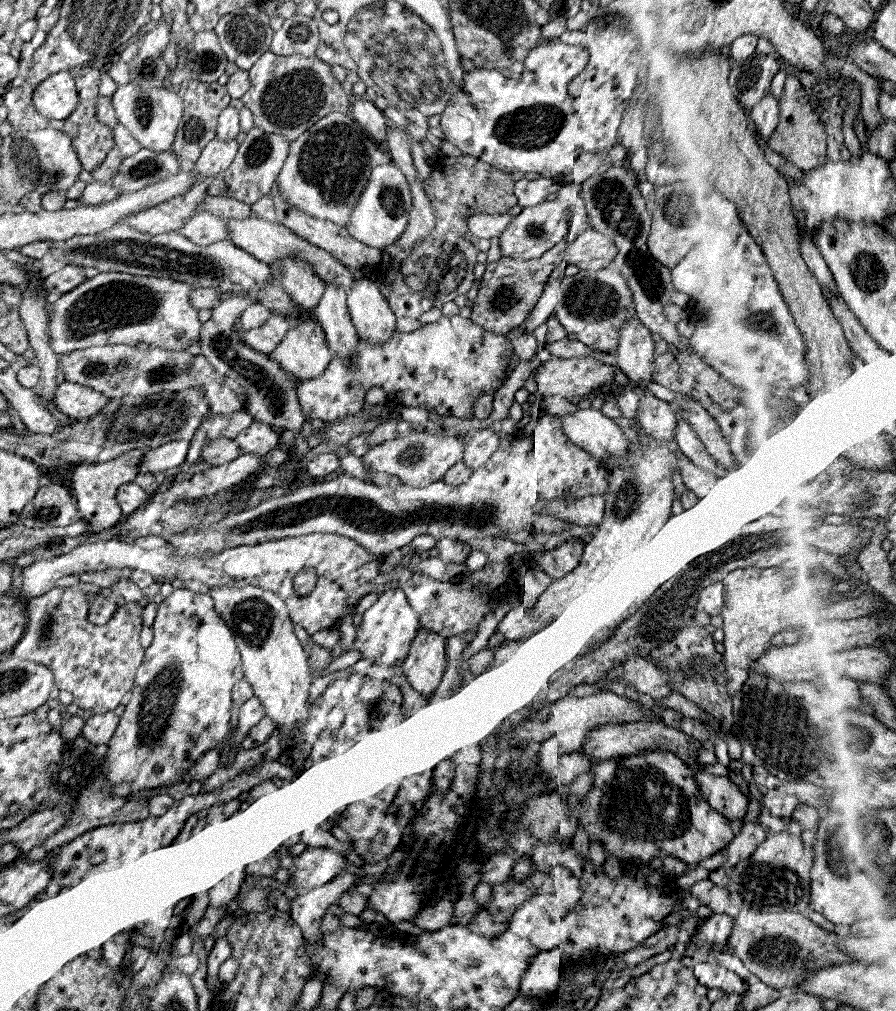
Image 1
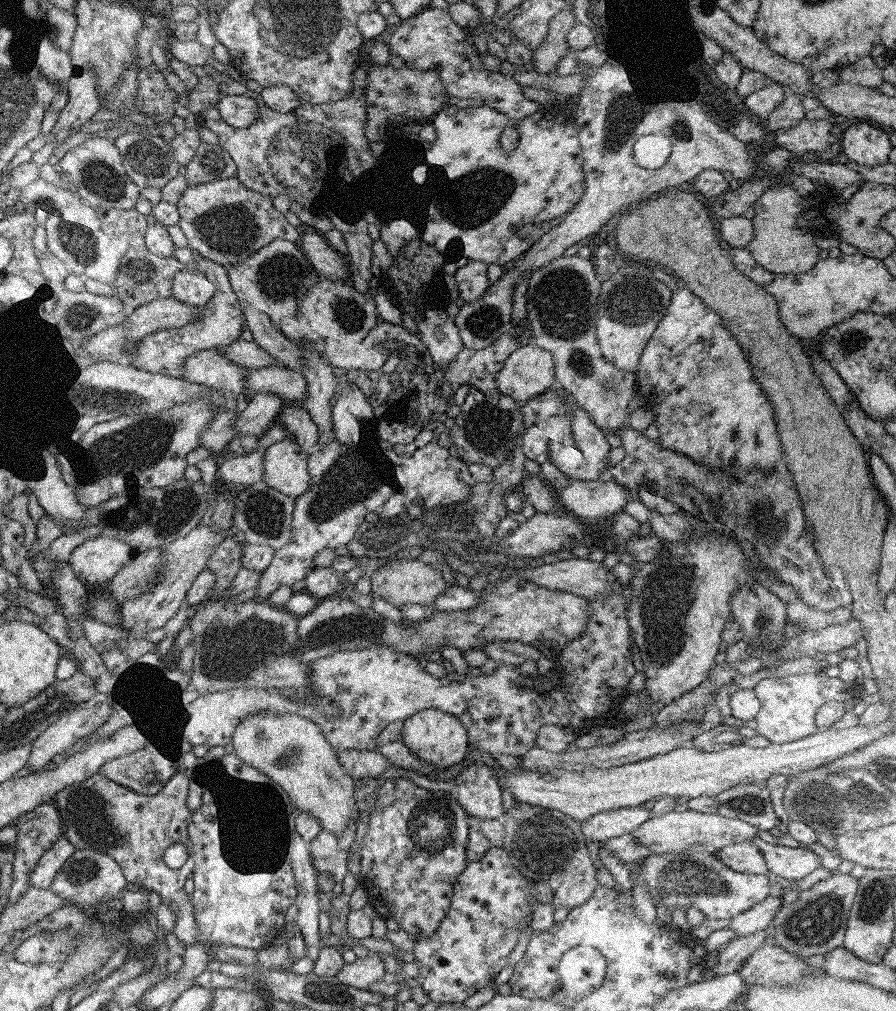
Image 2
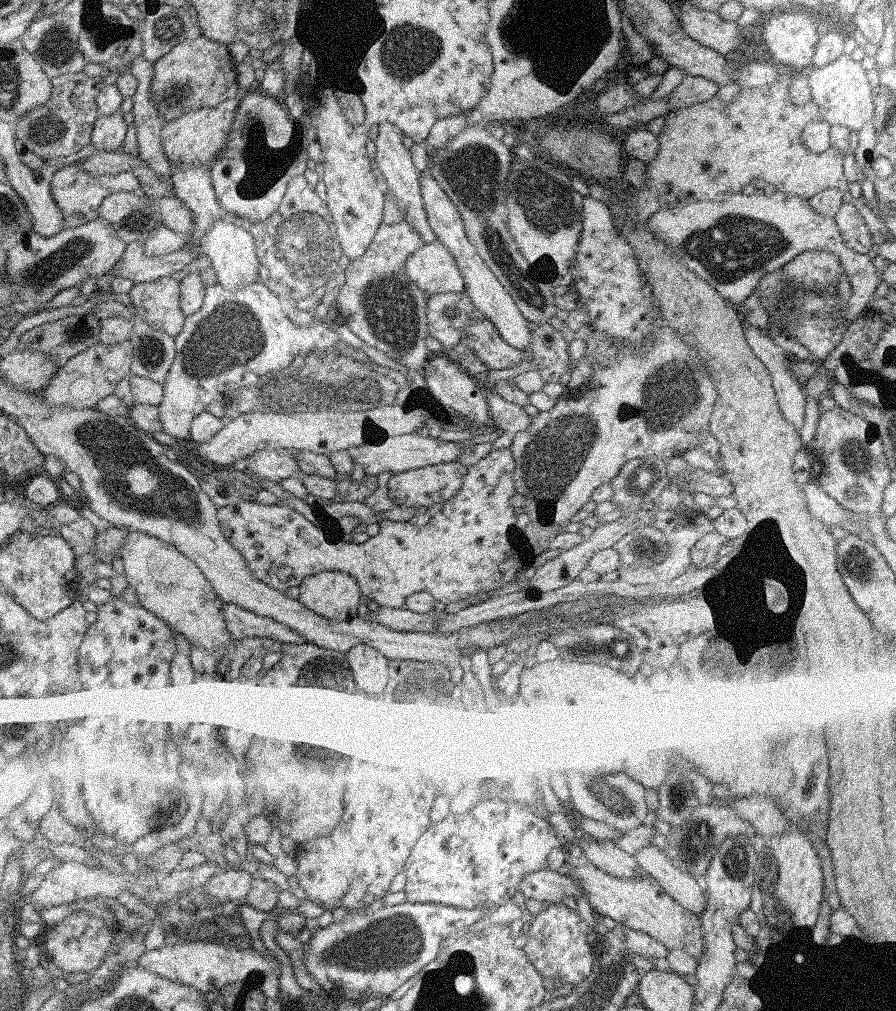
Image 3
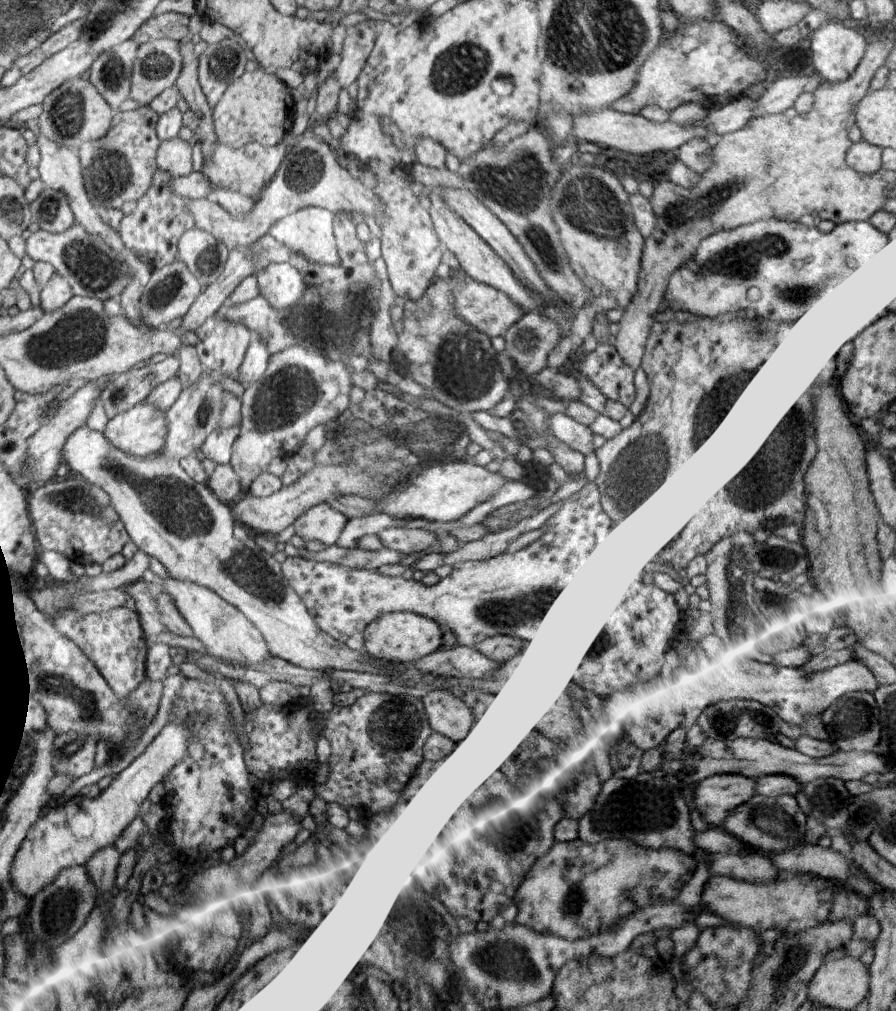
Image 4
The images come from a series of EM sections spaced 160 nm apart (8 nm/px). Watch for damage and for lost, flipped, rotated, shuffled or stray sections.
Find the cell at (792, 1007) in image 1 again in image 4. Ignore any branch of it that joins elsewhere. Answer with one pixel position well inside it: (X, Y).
(841, 984)

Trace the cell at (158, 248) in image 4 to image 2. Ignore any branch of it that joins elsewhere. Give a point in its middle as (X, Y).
(164, 353)

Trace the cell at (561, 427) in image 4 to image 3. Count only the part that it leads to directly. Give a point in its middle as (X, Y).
(506, 416)

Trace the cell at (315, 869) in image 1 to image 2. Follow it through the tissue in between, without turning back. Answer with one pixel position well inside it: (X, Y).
(368, 970)

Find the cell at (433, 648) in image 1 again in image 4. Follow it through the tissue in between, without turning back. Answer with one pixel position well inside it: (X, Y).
(449, 717)

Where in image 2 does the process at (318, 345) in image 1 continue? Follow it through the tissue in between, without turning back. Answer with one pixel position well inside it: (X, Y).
(286, 467)

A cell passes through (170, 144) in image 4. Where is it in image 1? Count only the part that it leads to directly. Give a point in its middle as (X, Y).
(216, 158)

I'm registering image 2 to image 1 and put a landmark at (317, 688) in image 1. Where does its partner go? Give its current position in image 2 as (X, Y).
(379, 812)

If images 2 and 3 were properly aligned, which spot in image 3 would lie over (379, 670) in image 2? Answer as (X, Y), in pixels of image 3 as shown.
(274, 530)

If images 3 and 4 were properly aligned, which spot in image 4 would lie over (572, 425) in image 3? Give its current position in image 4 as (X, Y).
(646, 454)

